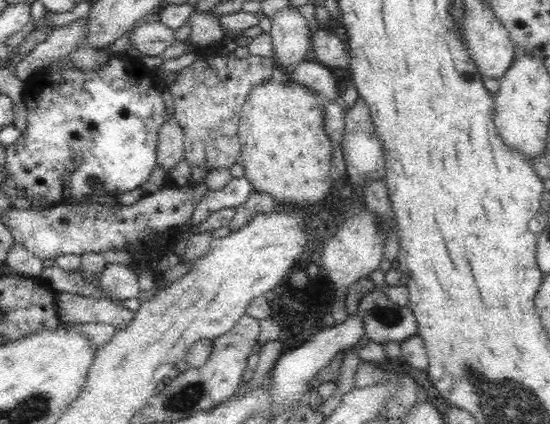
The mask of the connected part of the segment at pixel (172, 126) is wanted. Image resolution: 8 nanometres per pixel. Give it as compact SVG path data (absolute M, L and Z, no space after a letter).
M174 113L167 114L166 118L159 128L157 163L168 171L184 158L184 133Z

